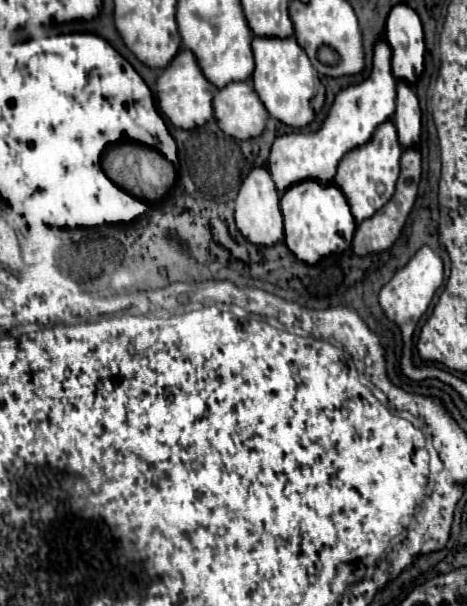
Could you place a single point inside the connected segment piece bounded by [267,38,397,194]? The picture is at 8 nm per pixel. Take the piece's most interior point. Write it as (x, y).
(357, 110)

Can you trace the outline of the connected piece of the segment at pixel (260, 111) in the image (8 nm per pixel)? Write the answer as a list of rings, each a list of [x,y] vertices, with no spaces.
[[[251,80],[231,82],[225,90],[217,90],[217,98],[213,98],[213,114],[217,126],[237,140],[259,136],[269,116]]]

